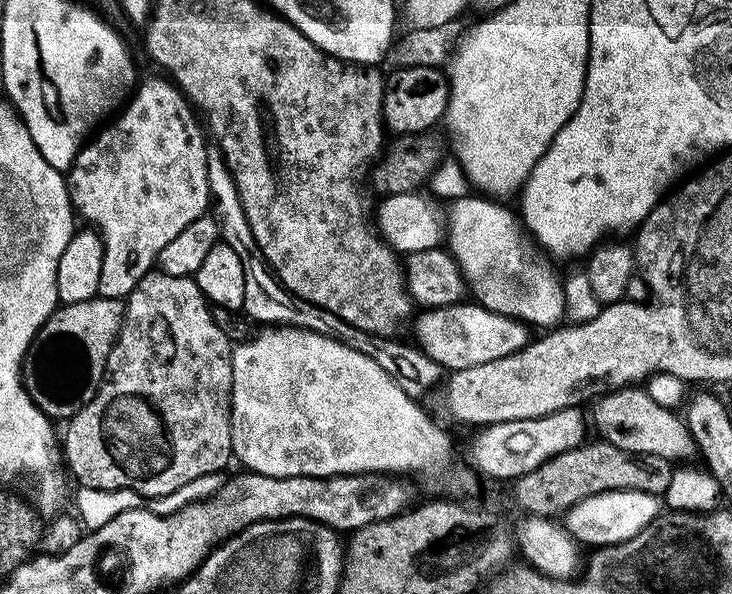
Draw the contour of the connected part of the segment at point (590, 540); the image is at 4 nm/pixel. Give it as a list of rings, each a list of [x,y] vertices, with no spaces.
[[[604,491],[576,503],[563,515],[562,523],[577,543],[590,548],[608,547],[628,541],[661,515],[662,502],[655,494],[646,491]]]

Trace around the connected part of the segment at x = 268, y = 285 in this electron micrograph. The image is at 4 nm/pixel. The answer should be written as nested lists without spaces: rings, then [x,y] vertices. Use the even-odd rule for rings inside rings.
[[[212,154],[208,157],[208,194],[214,205],[214,216],[220,225],[220,236],[223,243],[229,244],[242,258],[242,266],[246,270],[246,298],[244,299],[243,315],[252,320],[261,320],[264,326],[291,326],[293,328],[309,328],[312,332],[337,338],[359,353],[374,358],[374,362],[386,370],[398,386],[412,399],[420,400],[438,382],[444,378],[444,369],[441,365],[428,357],[415,345],[406,346],[393,337],[372,336],[368,331],[358,330],[350,326],[350,322],[342,322],[338,314],[330,314],[330,310],[322,310],[314,306],[309,300],[301,300],[299,296],[292,295],[279,280],[276,279],[268,263],[264,261],[264,255],[259,246],[254,242],[254,234],[248,225],[246,214],[242,210],[242,204],[238,198],[238,190],[232,181],[232,173],[228,171],[228,165],[224,163],[224,157],[220,154]]]

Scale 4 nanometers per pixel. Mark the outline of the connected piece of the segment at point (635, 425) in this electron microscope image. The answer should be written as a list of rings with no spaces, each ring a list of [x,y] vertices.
[[[640,386],[619,388],[616,392],[605,392],[595,401],[590,420],[596,423],[607,443],[627,452],[639,452],[646,456],[661,456],[669,462],[688,462],[697,455],[696,443],[688,425],[673,409],[654,402],[648,391]]]

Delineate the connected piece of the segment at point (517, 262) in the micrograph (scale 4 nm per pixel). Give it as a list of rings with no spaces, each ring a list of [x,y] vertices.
[[[469,194],[451,201],[452,217],[447,217],[446,220],[447,251],[451,252],[458,262],[460,272],[470,285],[471,291],[472,288],[476,291],[475,299],[481,306],[503,316],[513,317],[525,325],[537,324],[538,327],[544,328],[540,330],[555,329],[559,325],[556,323],[560,319],[563,321],[566,316],[562,276],[547,264],[549,261],[543,255],[536,256],[537,249],[531,243],[524,244],[525,233],[517,213],[513,209],[511,212],[510,209],[503,208],[500,204],[503,203],[480,194]]]

